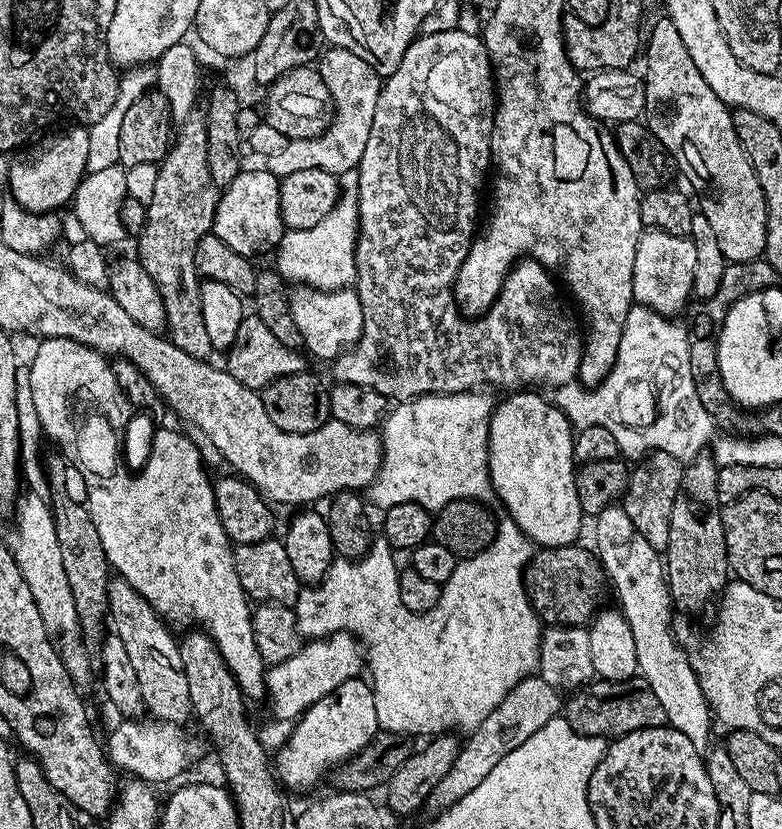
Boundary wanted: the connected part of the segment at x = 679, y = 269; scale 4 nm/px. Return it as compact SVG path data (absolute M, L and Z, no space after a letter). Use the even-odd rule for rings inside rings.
M647 229L639 238L637 254L634 256L634 278L632 298L637 305L648 307L666 317L675 317L692 296L694 261L698 250L694 250L691 237L666 234L665 231Z

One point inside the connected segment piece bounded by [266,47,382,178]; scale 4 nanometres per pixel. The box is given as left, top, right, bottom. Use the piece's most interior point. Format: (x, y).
(354, 86)

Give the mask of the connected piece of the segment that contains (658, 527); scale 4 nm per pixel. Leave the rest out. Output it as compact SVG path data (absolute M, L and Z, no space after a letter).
M649 452L631 469L628 478L628 490L622 497L622 507L630 514L630 522L638 526L638 534L654 546L654 550L664 554L668 551L672 517L676 504L676 495L682 492L682 464L668 453Z

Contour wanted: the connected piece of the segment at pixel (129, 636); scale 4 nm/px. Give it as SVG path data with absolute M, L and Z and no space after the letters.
M119 578L108 581L108 615L111 627L116 627L115 636L122 638L122 646L126 646L126 654L134 665L147 715L165 724L183 725L184 719L192 716L190 682L186 682L186 670L182 670L182 654L177 637L172 637L173 629L130 582Z

